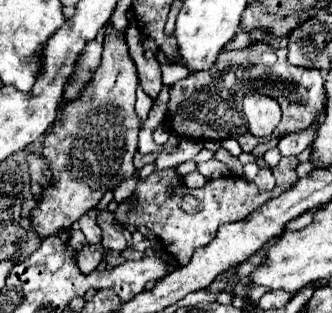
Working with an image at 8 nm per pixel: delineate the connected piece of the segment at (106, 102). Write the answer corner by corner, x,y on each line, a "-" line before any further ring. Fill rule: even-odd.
114,28
108,30
104,40
102,64
96,70
92,84
84,94
66,104
62,126
54,124
44,140
42,156
50,160
54,184
44,192
32,216
32,226
40,236
58,234
74,224
86,210
94,208
106,190
112,190
122,180
134,174
132,158
138,150
140,120
134,112
138,74
134,60
128,54
124,34

